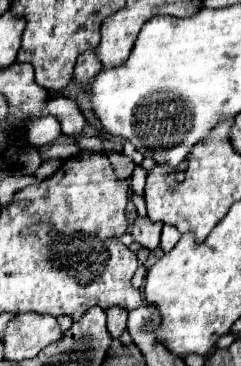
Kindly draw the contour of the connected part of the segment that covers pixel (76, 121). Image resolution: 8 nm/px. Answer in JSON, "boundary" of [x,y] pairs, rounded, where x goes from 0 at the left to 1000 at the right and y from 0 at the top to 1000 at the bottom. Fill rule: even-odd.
{"boundary":[[[278,262],[212,268],[195,284],[195,306],[253,333],[253,355],[270,372],[336,366],[336,355],[353,344],[353,322],[311,273],[295,273]]]}

